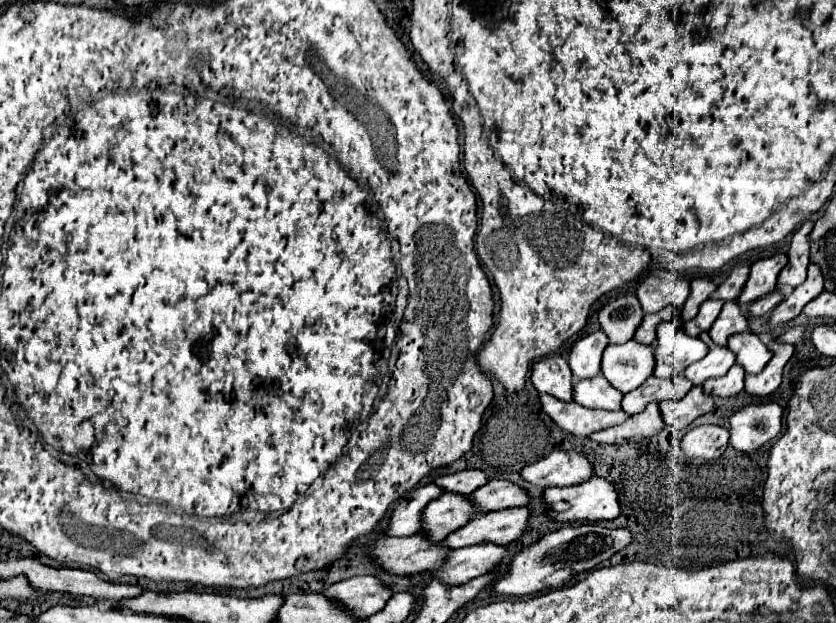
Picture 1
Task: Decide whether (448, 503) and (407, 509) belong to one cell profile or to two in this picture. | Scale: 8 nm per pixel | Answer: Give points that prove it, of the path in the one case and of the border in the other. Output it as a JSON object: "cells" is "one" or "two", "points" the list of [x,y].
{"cells":"two","points":[[422,531],[423,513],[425,507],[428,506],[428,504],[432,502],[432,500],[439,498],[441,493],[445,493]]}

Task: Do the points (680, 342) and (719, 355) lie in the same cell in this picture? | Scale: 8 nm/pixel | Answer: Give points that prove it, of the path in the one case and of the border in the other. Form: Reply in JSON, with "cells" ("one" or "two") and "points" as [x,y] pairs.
{"cells":"two","points":[[684,373],[684,370],[686,370],[688,366],[691,366],[694,362],[701,360],[709,352],[709,346],[700,337]]}

